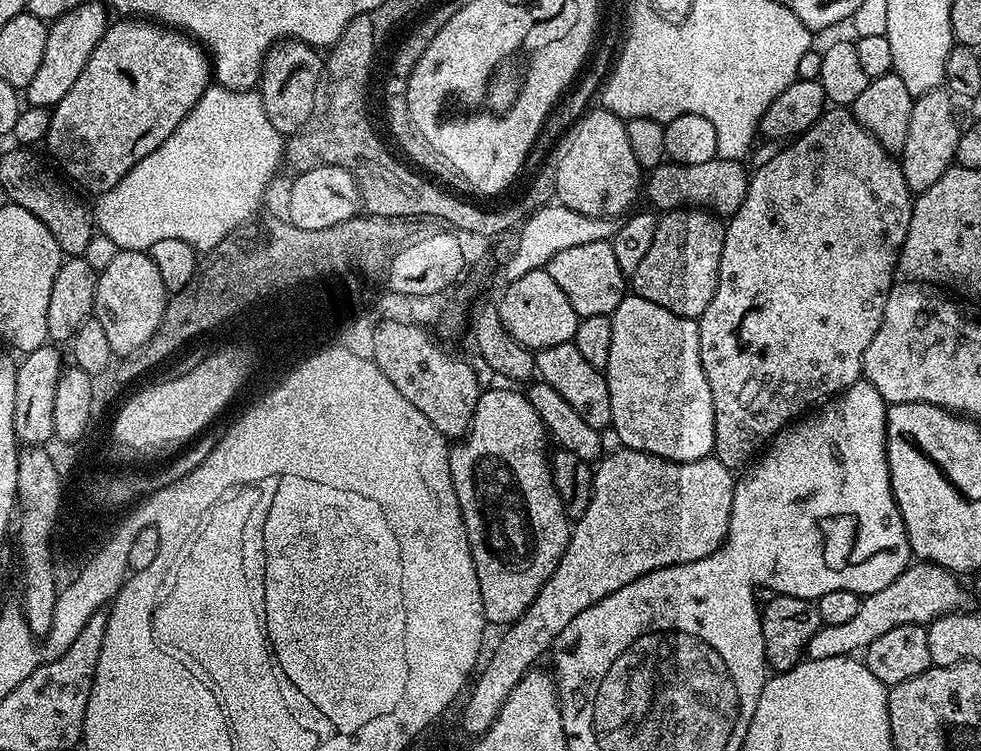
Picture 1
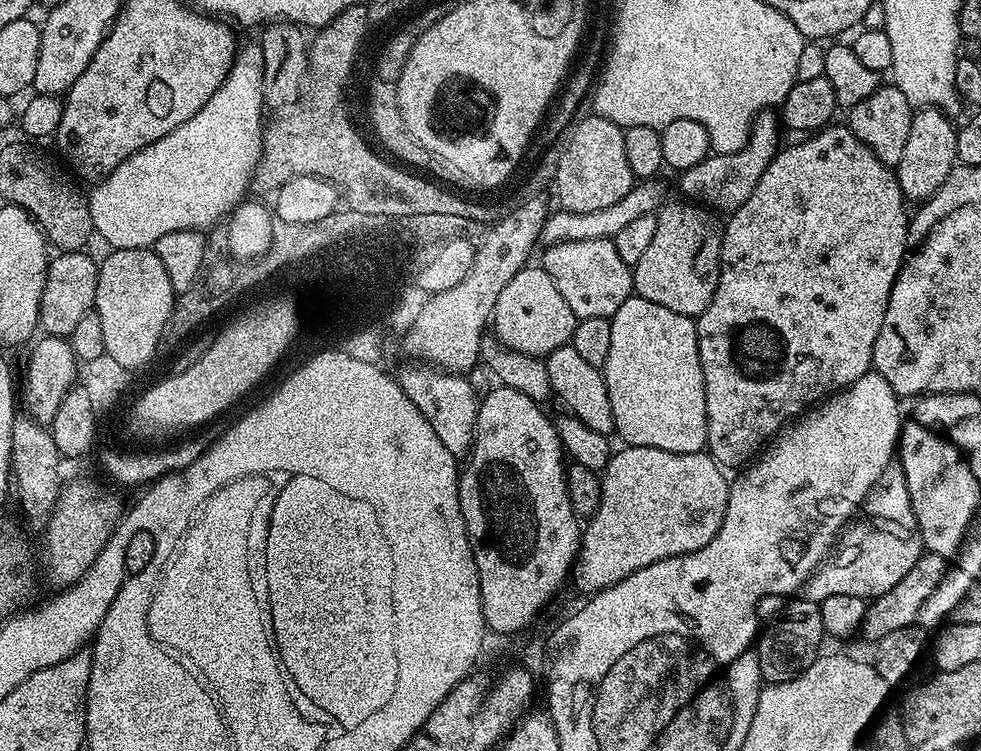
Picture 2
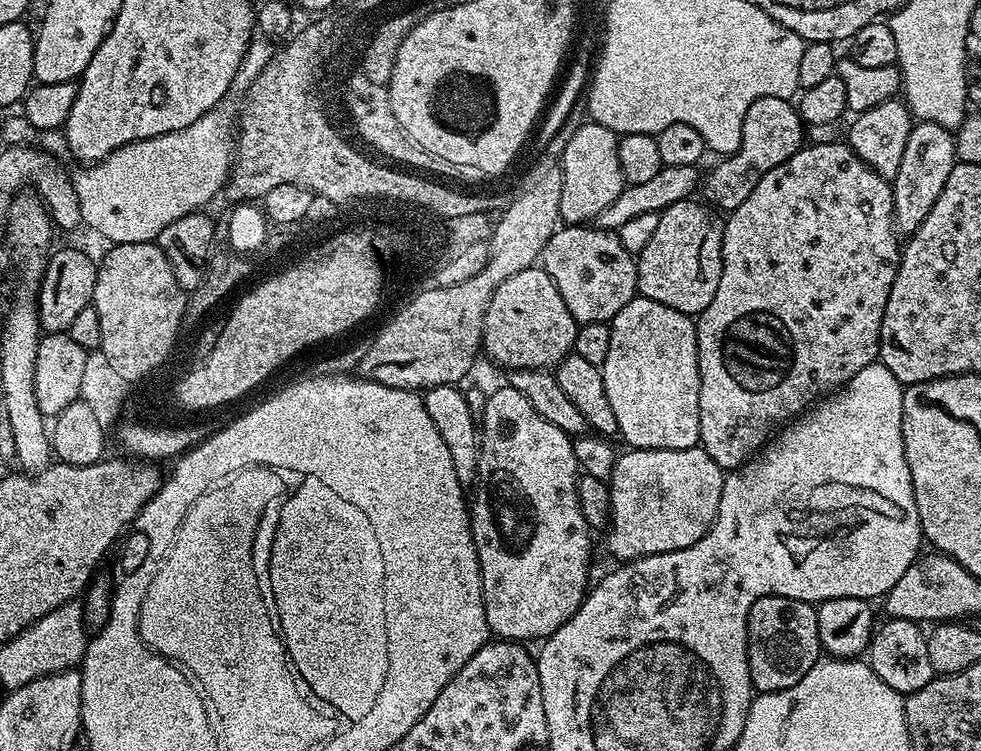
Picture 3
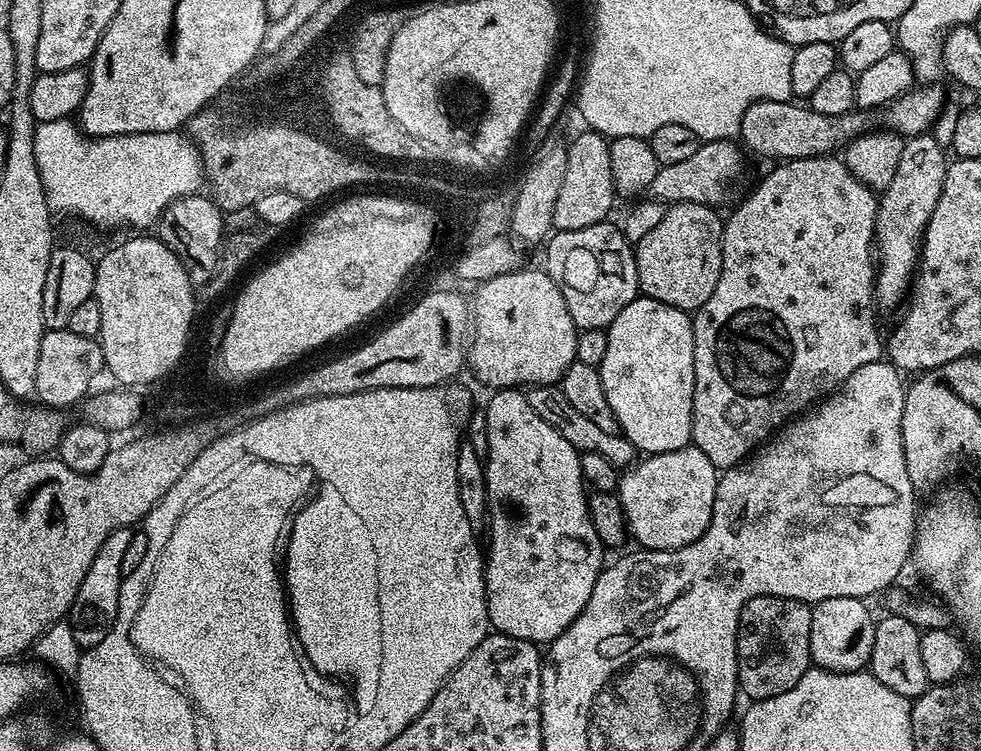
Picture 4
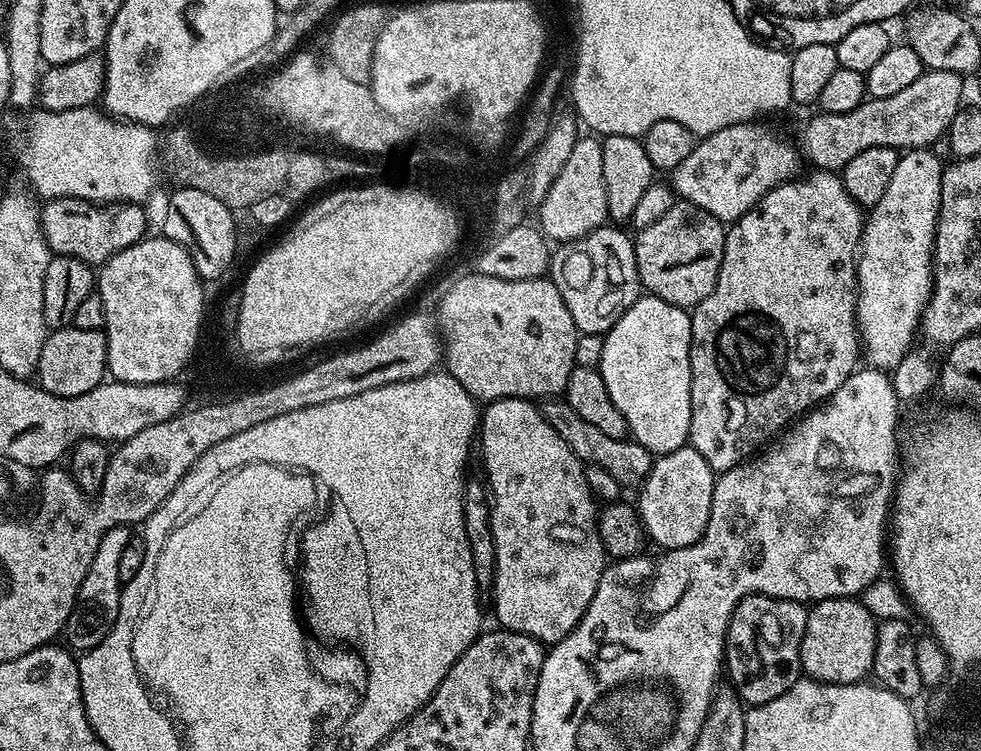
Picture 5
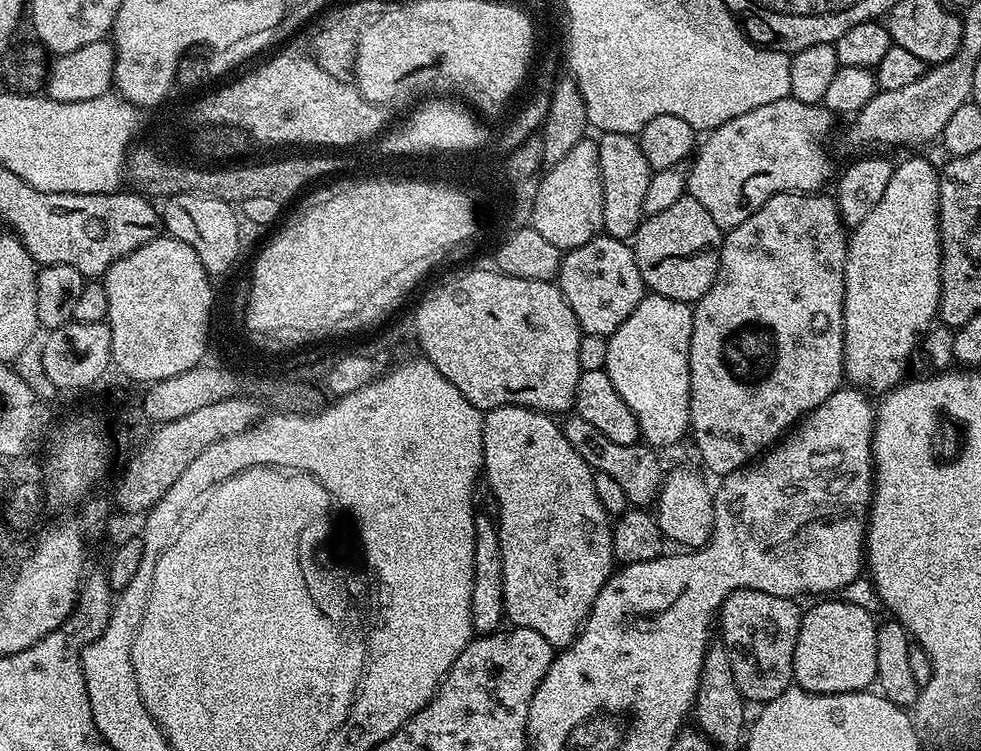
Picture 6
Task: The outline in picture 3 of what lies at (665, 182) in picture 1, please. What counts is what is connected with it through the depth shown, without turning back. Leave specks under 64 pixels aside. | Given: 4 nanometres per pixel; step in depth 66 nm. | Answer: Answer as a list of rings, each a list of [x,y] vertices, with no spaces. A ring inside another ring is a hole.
[[[773,95],[755,99],[742,120],[742,142],[739,143],[738,150],[719,159],[719,163],[711,168],[705,180],[703,177],[702,192],[704,188],[707,196],[705,199],[724,212],[737,209],[770,169],[781,165],[803,147],[802,130],[803,120],[791,101],[774,98]]]

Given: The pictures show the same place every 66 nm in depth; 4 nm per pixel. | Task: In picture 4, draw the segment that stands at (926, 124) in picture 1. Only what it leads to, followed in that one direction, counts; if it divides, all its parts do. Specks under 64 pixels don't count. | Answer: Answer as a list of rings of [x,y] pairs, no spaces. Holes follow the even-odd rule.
[[[931,134],[909,136],[905,139],[902,158],[898,161],[898,171],[890,186],[879,197],[876,206],[876,239],[875,251],[878,253],[878,283],[876,285],[876,302],[881,309],[903,305],[906,293],[910,288],[910,281],[918,267],[920,246],[924,239],[924,231],[934,214],[934,206],[938,206],[938,198],[942,194],[942,182],[946,182],[946,170],[949,161],[944,160],[946,149],[938,146]]]

